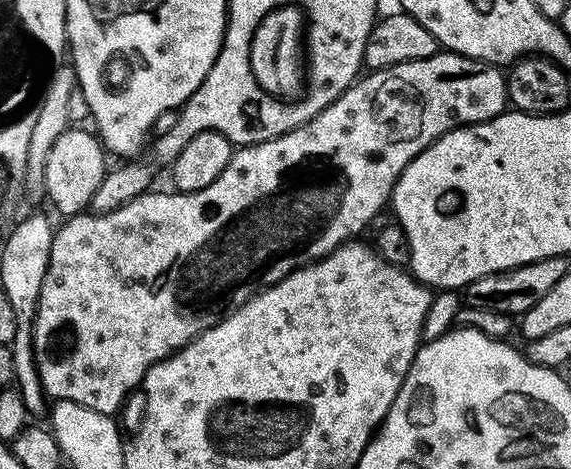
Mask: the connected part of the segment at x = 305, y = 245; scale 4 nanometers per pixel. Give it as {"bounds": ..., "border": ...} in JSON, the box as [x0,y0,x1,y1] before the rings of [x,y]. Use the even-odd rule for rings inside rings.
{"bounds":[34,51,508,414],"border":[[[440,51],[429,59],[406,61],[390,65],[388,69],[376,69],[360,76],[354,85],[350,85],[325,111],[321,111],[303,128],[294,129],[280,137],[262,141],[256,145],[244,145],[231,154],[229,163],[209,187],[192,193],[142,193],[137,199],[125,203],[108,213],[84,211],[66,218],[63,226],[54,230],[52,249],[49,251],[48,269],[45,271],[44,286],[41,287],[39,305],[36,307],[34,346],[36,367],[39,369],[40,382],[48,398],[55,401],[72,401],[89,407],[98,413],[118,414],[123,400],[131,392],[138,390],[143,383],[143,376],[158,361],[172,357],[174,353],[186,347],[195,337],[216,325],[224,316],[228,306],[241,306],[250,297],[254,297],[260,286],[275,285],[294,271],[346,245],[354,233],[359,233],[390,202],[391,192],[405,167],[421,151],[428,149],[438,137],[444,137],[449,131],[461,125],[480,125],[483,121],[492,121],[508,108],[507,79],[504,70],[498,65],[490,65],[477,59],[462,57],[456,53]]]}

